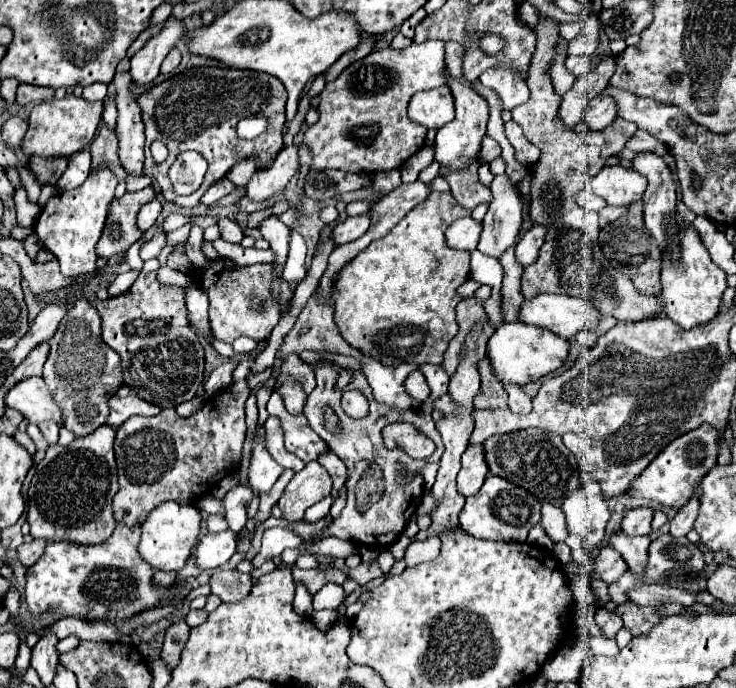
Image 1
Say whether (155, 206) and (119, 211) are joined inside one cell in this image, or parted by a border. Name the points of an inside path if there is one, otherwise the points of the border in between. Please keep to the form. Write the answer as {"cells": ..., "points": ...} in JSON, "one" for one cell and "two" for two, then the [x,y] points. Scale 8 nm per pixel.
{"cells":"two","points":[[145,231],[137,225],[137,215],[139,214],[141,207],[145,203],[148,203],[150,200],[153,200],[154,196],[156,196]]}

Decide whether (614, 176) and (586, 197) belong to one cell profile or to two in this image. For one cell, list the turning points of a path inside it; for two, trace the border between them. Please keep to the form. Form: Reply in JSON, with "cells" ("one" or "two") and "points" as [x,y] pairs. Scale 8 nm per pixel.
{"cells":"two","points":[[593,191],[595,195],[602,197],[607,202],[607,205]]}

